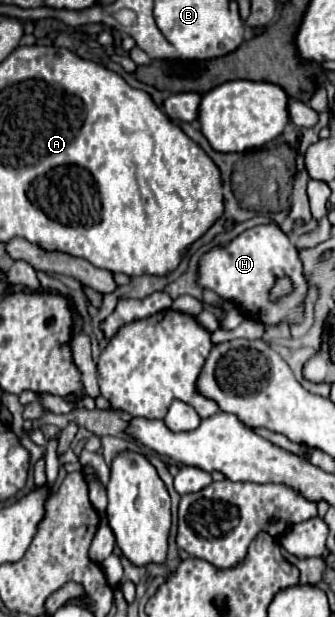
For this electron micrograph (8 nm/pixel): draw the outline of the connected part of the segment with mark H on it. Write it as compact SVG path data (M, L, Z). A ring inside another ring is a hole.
M263 224L255 226L247 232L243 232L239 238L235 238L229 248L215 248L213 252L205 254L201 258L201 268L199 268L199 284L203 288L215 290L221 298L229 298L239 304L241 312L245 316L257 318L263 324L279 324L281 320L301 320L301 308L299 304L303 302L307 294L307 284L303 280L303 266L299 260L299 254L291 240L279 230L275 224ZM289 276L293 280L293 292L285 294L281 302L271 300L271 288L275 280Z

